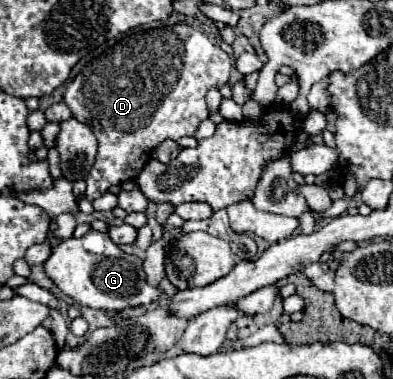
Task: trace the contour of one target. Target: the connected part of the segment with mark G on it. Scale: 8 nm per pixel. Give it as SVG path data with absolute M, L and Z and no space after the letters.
M90 230L82 238L62 240L52 248L44 262L46 276L72 300L96 310L124 310L128 306L142 306L158 300L160 290L146 282L142 260L122 252L104 232Z

